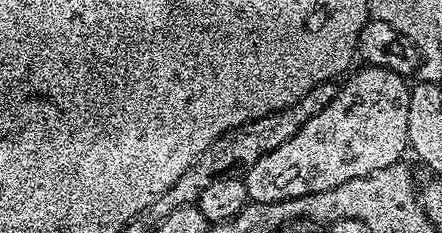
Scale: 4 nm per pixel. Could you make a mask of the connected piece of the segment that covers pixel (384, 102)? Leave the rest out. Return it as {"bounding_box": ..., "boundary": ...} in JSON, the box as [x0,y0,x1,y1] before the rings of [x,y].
{"bounding_box":[245,64,410,202],"boundary":[[[369,64],[355,69],[338,87],[338,95],[292,140],[284,140],[280,148],[268,152],[252,168],[245,171],[246,196],[252,202],[283,202],[289,198],[308,196],[316,192],[328,192],[328,188],[336,188],[348,180],[356,180],[376,172],[380,168],[388,168],[399,161],[402,153],[408,150],[408,96],[410,86],[402,79],[403,75],[396,70],[380,68]]]}

